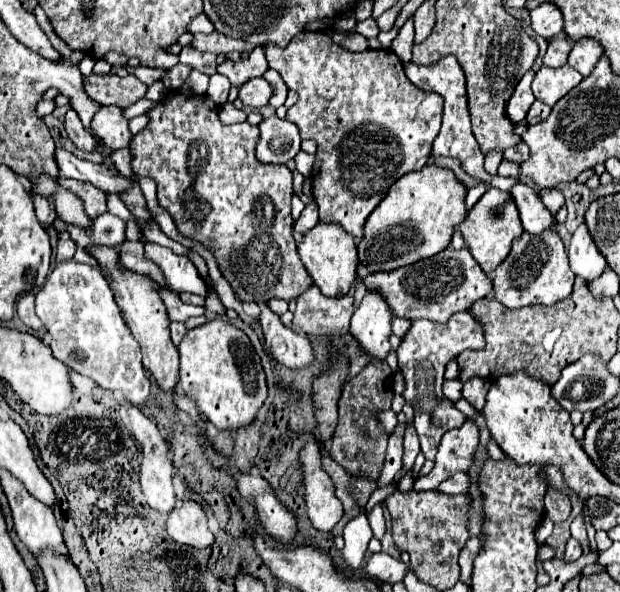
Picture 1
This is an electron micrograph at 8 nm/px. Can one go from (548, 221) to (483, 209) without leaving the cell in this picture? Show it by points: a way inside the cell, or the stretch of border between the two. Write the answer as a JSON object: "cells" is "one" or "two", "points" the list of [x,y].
{"cells":"two","points":[[509,192],[512,195],[512,198],[514,198],[514,202],[516,202],[518,212],[520,213],[521,225],[524,227],[525,231]]}

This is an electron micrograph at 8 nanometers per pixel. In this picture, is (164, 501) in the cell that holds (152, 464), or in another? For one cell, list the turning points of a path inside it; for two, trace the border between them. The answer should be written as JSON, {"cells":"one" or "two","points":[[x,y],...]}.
{"cells":"one","points":[[166,489]]}

